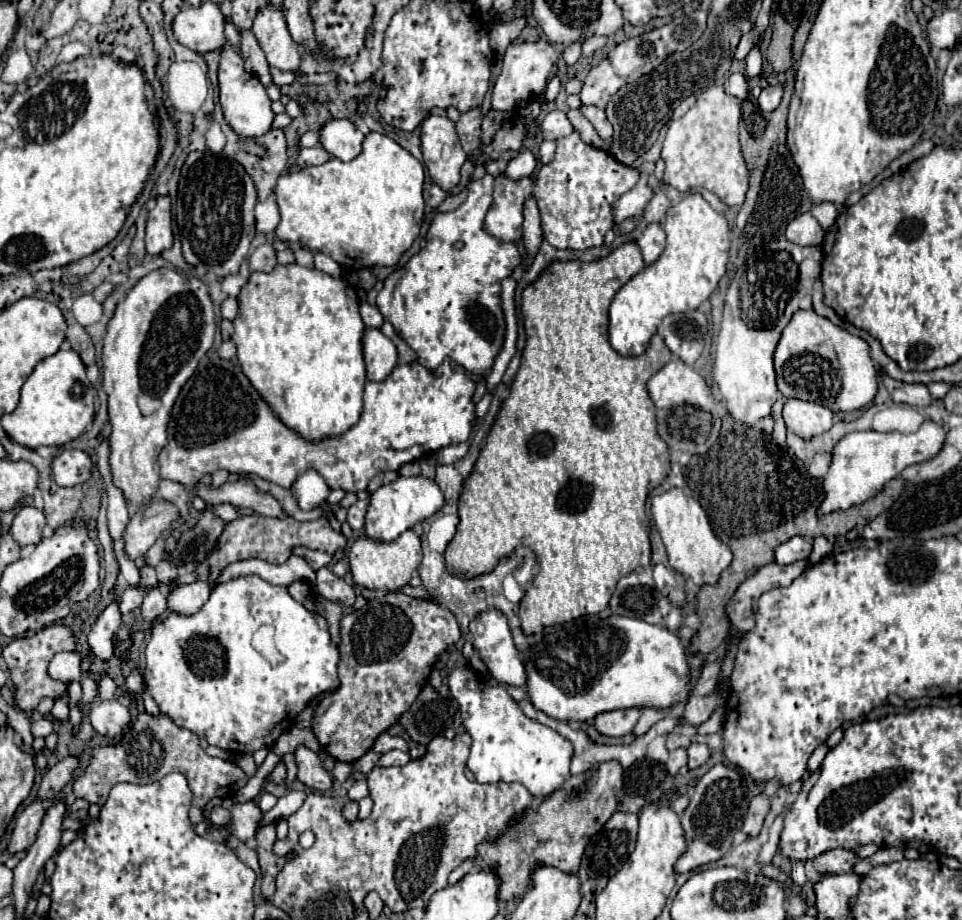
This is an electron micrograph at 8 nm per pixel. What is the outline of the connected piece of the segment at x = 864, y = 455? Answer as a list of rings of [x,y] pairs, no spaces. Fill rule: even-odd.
[[[923,422],[923,426],[913,434],[901,432],[851,432],[843,436],[833,452],[831,452],[831,466],[827,474],[821,478],[823,500],[817,506],[817,516],[831,514],[837,510],[847,510],[855,504],[863,504],[865,500],[877,496],[881,488],[893,478],[897,478],[907,466],[925,462],[933,458],[945,442],[945,430],[935,422]]]

